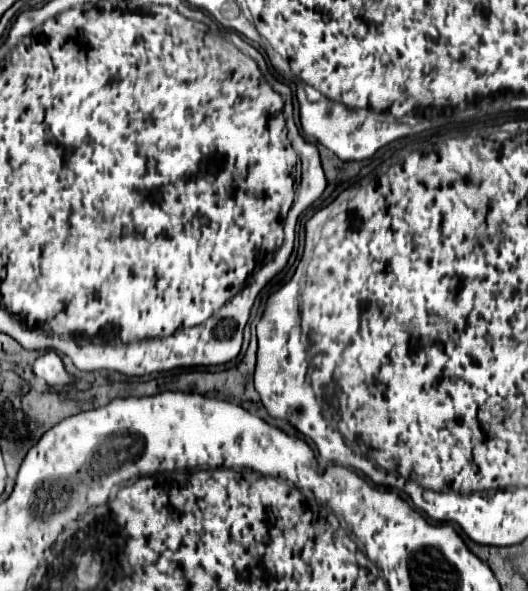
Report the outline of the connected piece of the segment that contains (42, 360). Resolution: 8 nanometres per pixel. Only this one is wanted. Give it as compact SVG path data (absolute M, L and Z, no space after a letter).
M45 352L33 362L33 374L37 378L43 378L49 386L63 386L71 384L73 378L65 372L65 366L61 358L55 352Z

